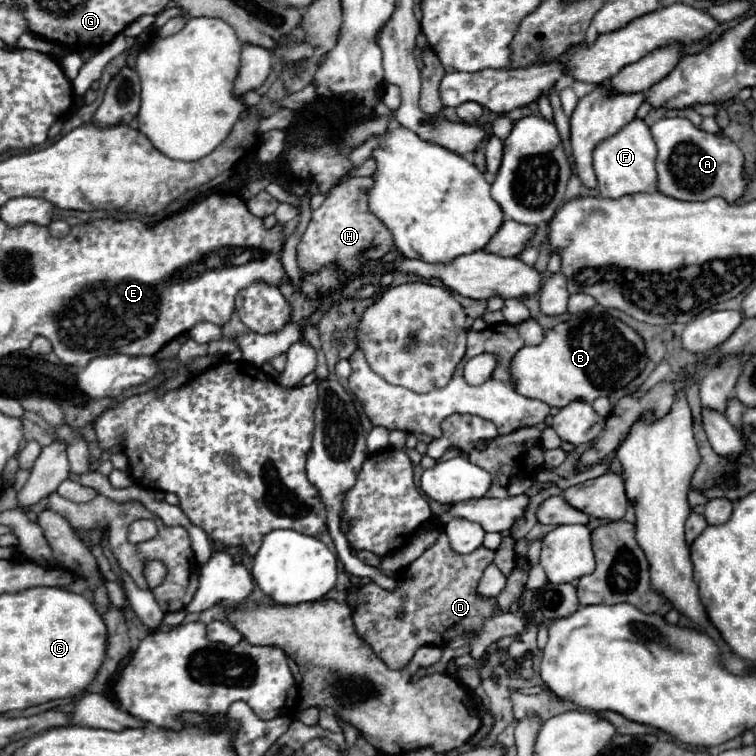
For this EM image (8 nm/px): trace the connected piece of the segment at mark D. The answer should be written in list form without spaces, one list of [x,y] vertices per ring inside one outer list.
[[[441,532],[431,548],[427,548],[415,562],[395,576],[395,590],[383,590],[375,582],[357,586],[357,610],[353,614],[357,634],[391,670],[401,670],[421,646],[431,644],[443,648],[457,636],[479,634],[485,620],[489,620],[497,608],[507,612],[513,602],[521,600],[523,610],[529,616],[533,598],[533,592],[525,588],[527,572],[531,568],[529,562],[513,568],[513,572],[507,576],[507,586],[497,596],[487,598],[477,594],[479,578],[493,558],[495,550],[485,546],[479,546],[471,554],[457,554],[451,550],[447,534]]]

